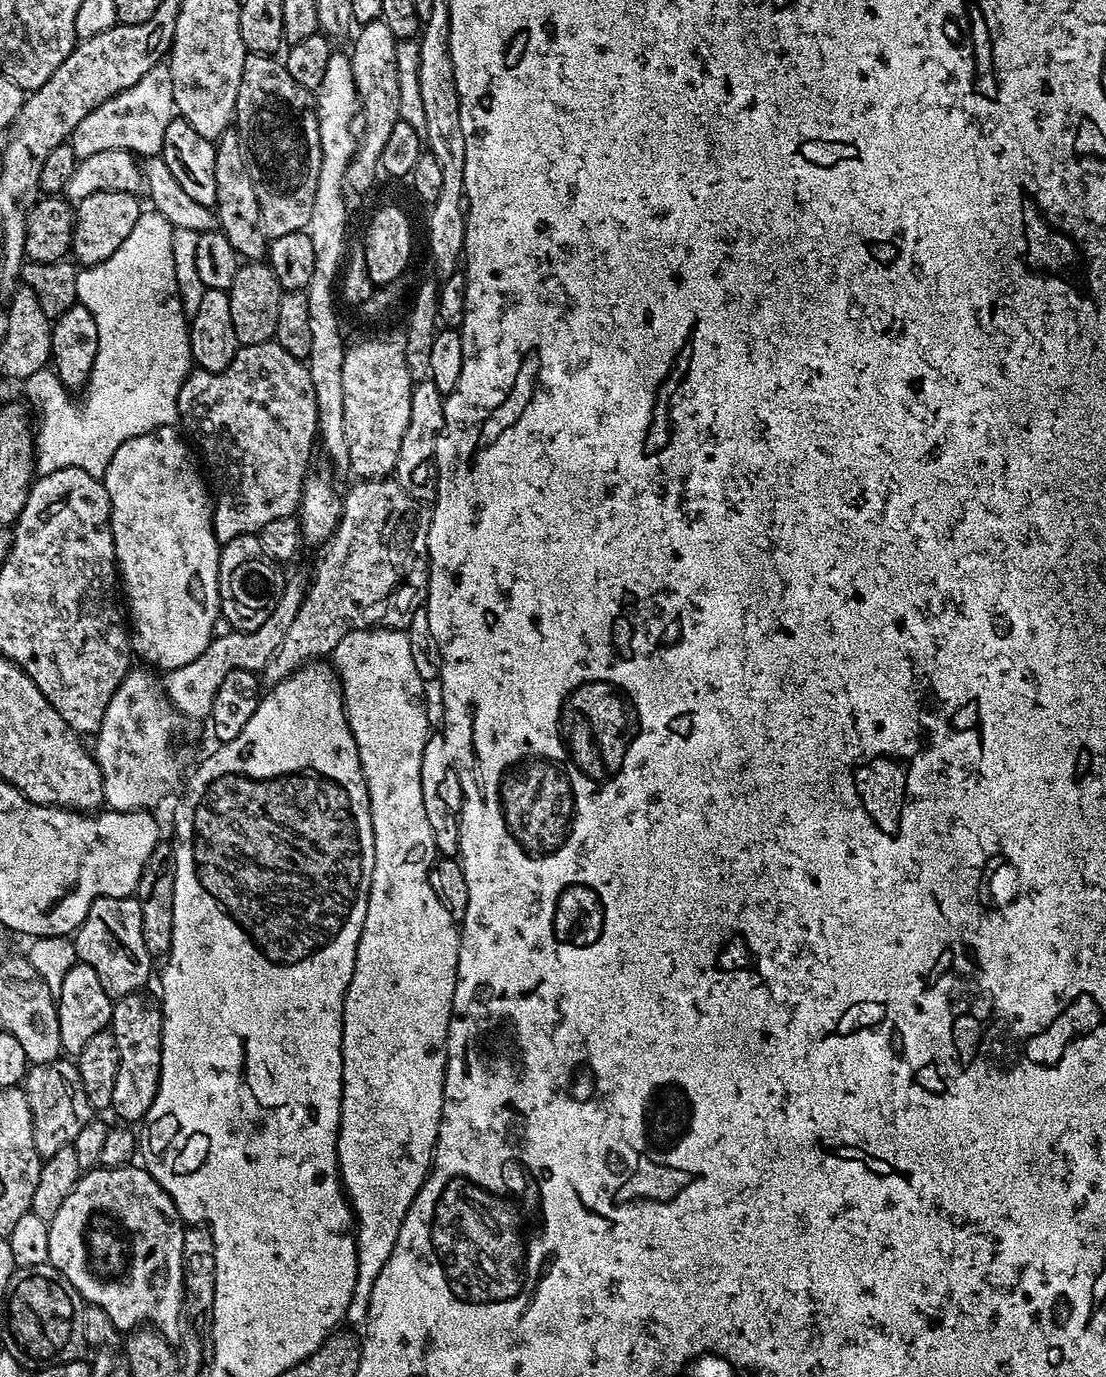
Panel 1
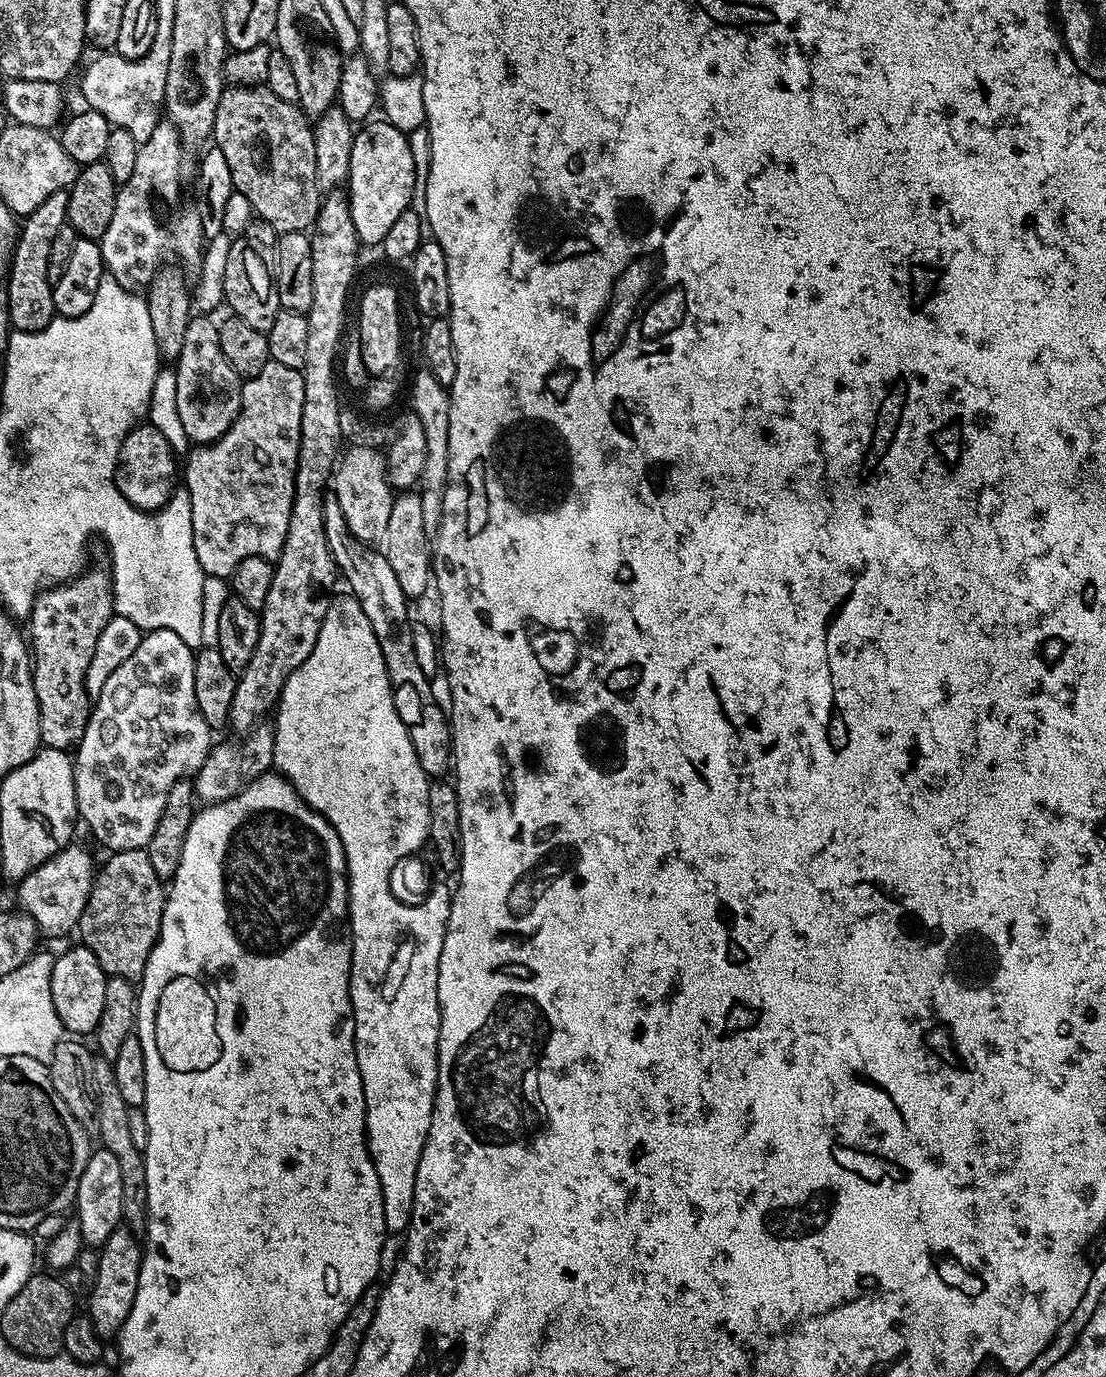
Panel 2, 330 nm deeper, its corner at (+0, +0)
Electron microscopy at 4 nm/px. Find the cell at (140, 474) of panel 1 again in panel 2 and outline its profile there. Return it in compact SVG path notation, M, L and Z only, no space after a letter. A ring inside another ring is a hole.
M141 422L124 435L116 459L116 485L134 507L143 512L157 512L164 507L177 487L178 460L176 464L171 442L154 425L148 423Z

